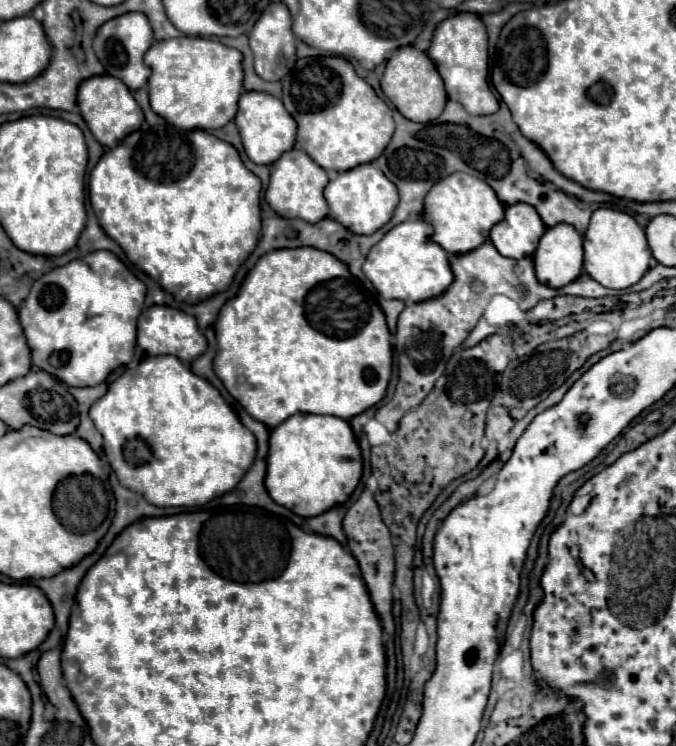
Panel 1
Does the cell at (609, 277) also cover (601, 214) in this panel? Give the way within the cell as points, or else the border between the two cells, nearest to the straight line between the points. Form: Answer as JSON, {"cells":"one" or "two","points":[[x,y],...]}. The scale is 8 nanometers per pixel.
{"cells":"one","points":[[618,245]]}

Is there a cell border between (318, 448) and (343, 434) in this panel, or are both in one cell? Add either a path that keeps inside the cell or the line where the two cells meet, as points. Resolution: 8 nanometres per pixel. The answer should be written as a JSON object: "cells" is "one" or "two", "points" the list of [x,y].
{"cells":"one","points":[[345,445]]}

